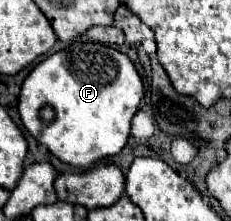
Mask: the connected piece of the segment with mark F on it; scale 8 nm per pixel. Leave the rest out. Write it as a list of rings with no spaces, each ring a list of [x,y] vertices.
[[[77,41],[29,73],[19,95],[19,115],[25,129],[57,159],[87,169],[125,147],[141,97],[143,81],[127,55],[107,45]]]

